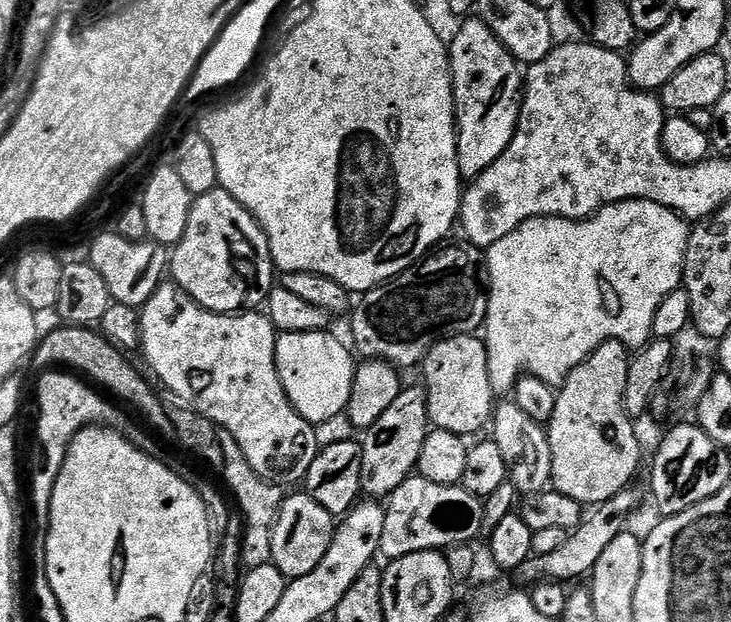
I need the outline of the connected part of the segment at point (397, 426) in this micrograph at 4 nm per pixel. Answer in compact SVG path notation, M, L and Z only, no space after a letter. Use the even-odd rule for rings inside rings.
M405 387L398 394L398 398L394 398L394 403L390 406L390 410L386 410L386 414L382 414L382 418L378 418L378 422L374 422L374 426L367 429L365 436L368 437L362 440L361 493L365 497L368 496L368 498L380 498L376 496L387 498L391 496L394 490L398 490L398 486L402 486L402 482L417 471L420 455L422 454L422 446L426 442L429 431L428 403L424 400L423 387Z

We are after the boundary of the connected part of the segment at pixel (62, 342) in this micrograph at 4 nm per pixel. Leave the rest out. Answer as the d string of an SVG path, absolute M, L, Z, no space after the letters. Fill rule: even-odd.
M59 327L54 329L45 340L43 337L34 349L34 361L36 360L40 370L52 370L57 366L75 370L87 377L93 385L111 394L117 401L125 400L126 403L133 404L138 411L145 412L149 422L162 435L169 436L169 438L175 437L176 431L170 422L168 411L164 408L163 399L159 395L156 397L156 392L148 385L147 378L124 357L127 355L121 349L117 348L107 336L92 328Z

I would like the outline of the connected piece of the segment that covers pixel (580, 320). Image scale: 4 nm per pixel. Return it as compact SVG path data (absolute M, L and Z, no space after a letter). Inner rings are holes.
M623 200L617 204L608 204L605 208L589 216L587 220L567 220L561 216L539 216L530 218L518 226L506 238L494 242L486 250L486 284L488 294L488 313L484 319L482 339L488 351L488 369L490 370L490 382L493 393L511 393L516 383L525 374L535 376L546 384L553 386L563 385L569 374L579 366L582 361L598 346L602 346L608 340L617 340L629 349L639 350L653 339L652 327L654 326L654 314L658 306L668 295L681 287L684 279L684 259L688 249L689 225L683 216L672 212L666 206L655 204L649 200Z

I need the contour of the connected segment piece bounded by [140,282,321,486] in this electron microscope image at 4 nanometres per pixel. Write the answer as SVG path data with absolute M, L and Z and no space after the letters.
M172 282L161 283L159 290L147 300L140 312L142 353L156 371L157 378L168 387L167 391L210 418L217 429L233 436L246 462L250 462L263 480L271 480L281 486L299 485L306 478L310 462L314 462L321 443L316 437L314 425L298 415L296 407L284 393L276 369L277 335L267 315L256 310L244 310L239 314L208 312Z

